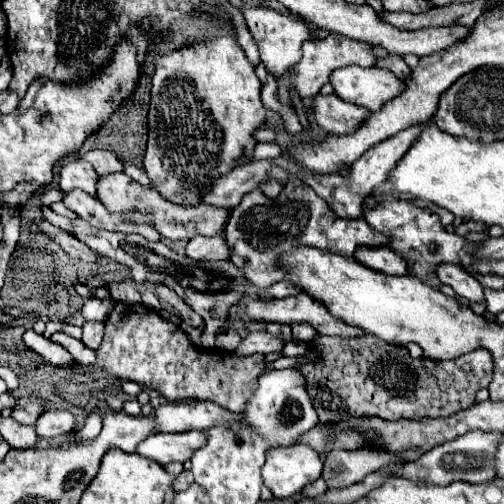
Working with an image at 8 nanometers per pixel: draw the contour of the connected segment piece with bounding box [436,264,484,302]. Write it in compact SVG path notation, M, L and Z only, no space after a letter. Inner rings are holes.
M440 264L440 268L436 268L436 274L442 280L442 284L452 286L458 296L464 296L470 302L484 302L482 284L464 268L456 264Z

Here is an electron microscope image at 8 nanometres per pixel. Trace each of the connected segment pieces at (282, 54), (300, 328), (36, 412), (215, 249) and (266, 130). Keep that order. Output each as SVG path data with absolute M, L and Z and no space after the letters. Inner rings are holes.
M248 6L248 8L242 8L242 14L260 48L260 60L266 64L266 70L270 70L274 76L284 74L288 68L292 68L302 58L304 40L324 39L330 34L324 28L308 28L304 24L304 20L300 20L296 16L288 16L270 6Z
M298 324L298 326L292 326L292 334L296 340L308 342L312 340L312 336L316 336L316 330L310 324Z
M20 398L20 404L16 406L16 410L10 414L18 424L30 426L38 420L38 416L42 414L44 402L40 398Z
M196 236L186 242L184 254L192 260L228 260L228 246L222 236Z
M264 124L260 130L254 132L254 138L256 138L256 142L274 142L276 140L276 128Z

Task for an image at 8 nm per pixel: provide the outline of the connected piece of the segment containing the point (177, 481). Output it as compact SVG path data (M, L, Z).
M184 470L178 478L174 478L174 482L172 482L172 488L174 488L174 492L180 492L180 490L186 490L190 484L194 482L194 478L192 478L192 472L190 470Z

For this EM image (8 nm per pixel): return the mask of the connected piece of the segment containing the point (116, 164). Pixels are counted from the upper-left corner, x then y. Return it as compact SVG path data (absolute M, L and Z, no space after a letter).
M88 150L84 154L80 154L80 158L88 160L98 174L110 174L110 172L120 172L122 170L122 162L108 150Z

